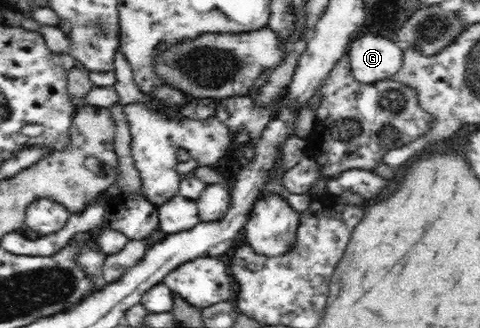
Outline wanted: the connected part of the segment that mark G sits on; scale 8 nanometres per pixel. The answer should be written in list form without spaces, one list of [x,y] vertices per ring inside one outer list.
[[[367,34],[353,40],[347,55],[354,79],[361,83],[389,80],[404,63],[403,47],[380,35]]]

